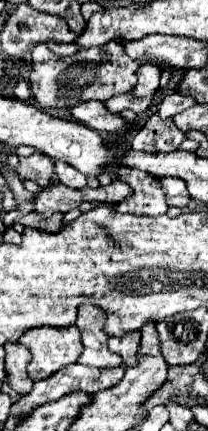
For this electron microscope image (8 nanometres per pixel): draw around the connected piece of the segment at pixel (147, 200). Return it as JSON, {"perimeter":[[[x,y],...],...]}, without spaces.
{"perimeter":[[[116,167],[112,173],[120,181],[128,183],[134,189],[134,195],[118,205],[112,205],[110,209],[116,209],[118,213],[138,215],[138,217],[156,217],[168,211],[166,195],[152,175],[130,167]]]}

